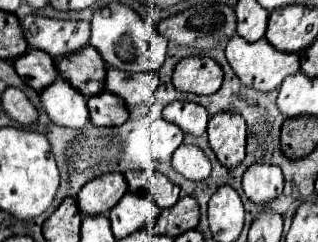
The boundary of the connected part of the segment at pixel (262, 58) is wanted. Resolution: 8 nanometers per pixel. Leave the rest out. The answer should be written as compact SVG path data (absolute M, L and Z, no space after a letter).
M234 36L226 46L226 58L228 58L230 66L234 68L236 76L246 86L262 90L262 92L276 90L286 76L300 70L300 56L296 52L282 52L282 50L274 48L266 38L260 38L258 42L246 42L244 38Z

